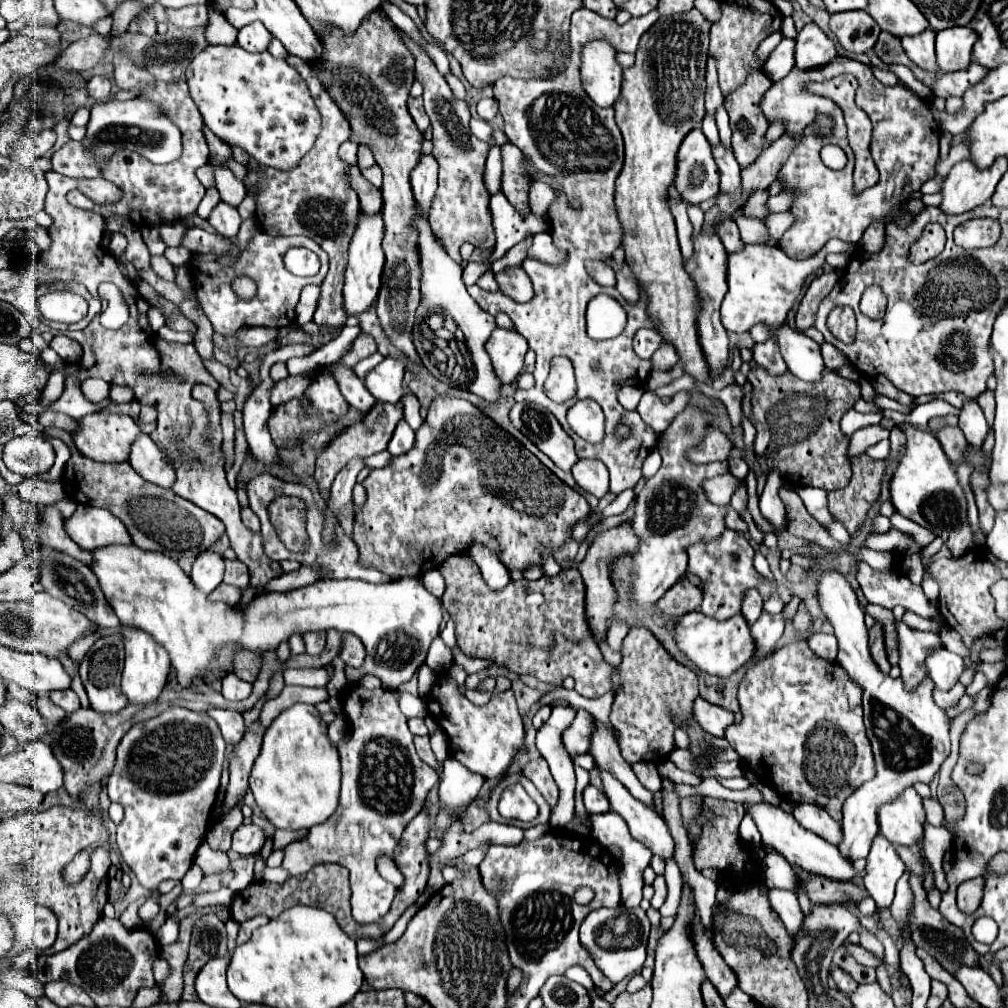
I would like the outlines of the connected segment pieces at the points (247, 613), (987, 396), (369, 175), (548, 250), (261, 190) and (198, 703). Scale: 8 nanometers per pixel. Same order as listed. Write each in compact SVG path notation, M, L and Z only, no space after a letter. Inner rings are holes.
M130 544L130 546L98 548L92 552L92 556L94 556L94 564L90 568L98 576L102 592L110 602L110 606L114 608L116 616L120 618L120 624L144 630L158 644L166 648L166 652L170 654L172 668L176 670L176 682L180 684L180 688L194 688L206 684L208 674L214 674L216 678L222 680L230 672L234 660L232 656L238 648L250 652L276 650L280 642L286 642L292 634L340 630L340 632L352 632L362 640L368 654L368 660L362 666L364 674L374 674L376 678L382 680L382 688L396 690L400 684L408 682L416 674L416 670L424 664L428 648L440 632L440 622L442 622L440 600L424 588L420 578L402 578L386 584L370 584L364 580L318 580L316 584L296 588L290 592L266 592L262 596L256 596L244 608L238 606L230 608L228 604L210 602L206 596L202 596L202 592L194 588L194 582L178 566L178 562L164 556L162 552L146 552Z
M990 390L982 392L982 396L978 396L976 402L980 404L980 408L982 408L988 424L992 424L992 420L994 420L994 408L996 408L996 404L994 404L994 392L990 392Z
M374 164L374 166L368 168L368 170L362 170L362 174L364 174L364 178L370 180L376 188L382 186L382 168L380 168L378 164Z
M538 232L534 234L534 244L530 248L530 256L532 258L538 258L542 262L548 262L548 264L562 264L562 260L566 258L564 252L558 252L552 244L552 238L548 232Z
M298 60L296 64L296 70L302 74L302 78L306 80L310 92L312 92L312 98L322 114L322 132L320 136L316 138L316 144L314 148L306 154L306 160L302 160L294 170L290 172L280 172L280 170L274 170L274 168L266 168L266 166L260 166L256 164L254 160L250 160L250 170L248 170L248 178L246 178L246 188L252 188L252 186L258 186L258 204L256 204L256 222L260 226L262 232L266 234L272 234L272 236L308 236L312 238L324 252L328 252L330 256L330 270L322 282L322 294L320 294L320 300L318 300L318 308L314 312L314 322L318 326L328 326L328 328L342 328L344 322L346 322L346 310L342 308L342 284L344 284L344 270L346 270L346 260L348 260L348 244L350 244L350 238L356 230L356 216L358 216L358 210L360 210L360 202L358 202L358 196L356 192L350 188L348 180L346 180L346 168L350 164L342 164L342 160L338 158L338 146L342 142L346 142L350 138L350 124L346 120L346 116L342 114L342 110L334 104L334 100L330 98L330 94L324 90L324 86L320 84L316 72L312 68L308 68L304 64L304 60Z
M166 688L160 694L160 698L150 706L126 706L120 714L100 714L92 708L86 708L86 710L80 708L72 712L66 720L62 720L56 726L56 730L50 730L46 740L50 742L54 756L58 756L58 762L62 764L64 788L72 796L72 800L80 802L80 794L84 792L86 786L100 784L110 776L114 768L114 760L116 760L116 746L120 738L128 732L128 728L132 728L132 724L150 720L170 706L182 706L196 712L206 712L210 708L228 708L228 702L224 700L220 692L214 692L214 690L204 690L202 694L194 694L190 690Z

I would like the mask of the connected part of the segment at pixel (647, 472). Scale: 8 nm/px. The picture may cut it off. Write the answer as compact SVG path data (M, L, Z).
M653 449L648 457L646 458L646 460L643 463L642 466L642 474L644 478L650 478L652 477L654 474L656 474L656 472L658 471L658 469L661 466L661 455L658 451L658 449Z

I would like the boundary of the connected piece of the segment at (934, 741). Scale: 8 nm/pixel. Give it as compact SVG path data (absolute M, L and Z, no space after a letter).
M834 570L824 572L818 582L818 598L838 638L838 664L864 690L864 726L876 760L876 776L864 782L844 802L844 840L838 848L846 858L858 860L868 856L872 840L878 834L878 808L882 804L888 804L890 800L896 800L906 788L912 788L916 782L930 784L942 762L950 756L950 716L946 714L946 710L934 704L934 682L930 678L924 680L916 692L908 692L900 678L882 674L880 668L874 664L868 648L864 610L860 608L856 594L844 574Z

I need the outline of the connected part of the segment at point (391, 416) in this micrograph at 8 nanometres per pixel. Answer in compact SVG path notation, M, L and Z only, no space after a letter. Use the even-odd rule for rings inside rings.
M378 402L378 404L368 412L368 416L366 416L362 422L346 428L336 440L332 440L332 444L330 444L324 452L318 454L318 462L316 462L316 474L314 474L314 476L316 476L318 484L320 484L320 490L322 490L322 492L328 492L330 486L332 486L332 482L334 482L334 476L336 476L352 458L356 458L356 456L372 456L372 454L376 454L376 452L386 450L386 446L388 446L388 442L390 442L390 438L392 438L392 432L394 432L394 428L396 428L396 424L398 424L398 420L400 420L402 416L404 416L404 414L402 414L402 404Z

